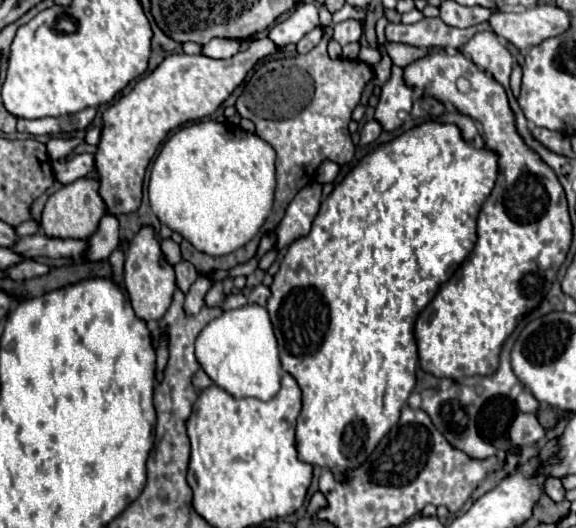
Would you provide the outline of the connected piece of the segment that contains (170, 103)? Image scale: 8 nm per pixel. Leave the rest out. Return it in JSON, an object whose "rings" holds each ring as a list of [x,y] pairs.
{"rings":[[[257,38],[247,50],[241,50],[227,60],[213,60],[205,54],[171,54],[149,76],[141,78],[129,94],[109,106],[103,114],[103,136],[95,154],[101,182],[99,194],[105,200],[107,210],[115,216],[135,212],[141,204],[147,164],[165,136],[185,122],[195,122],[213,114],[261,58],[277,52],[283,52],[283,48],[275,46],[269,38]]]}

